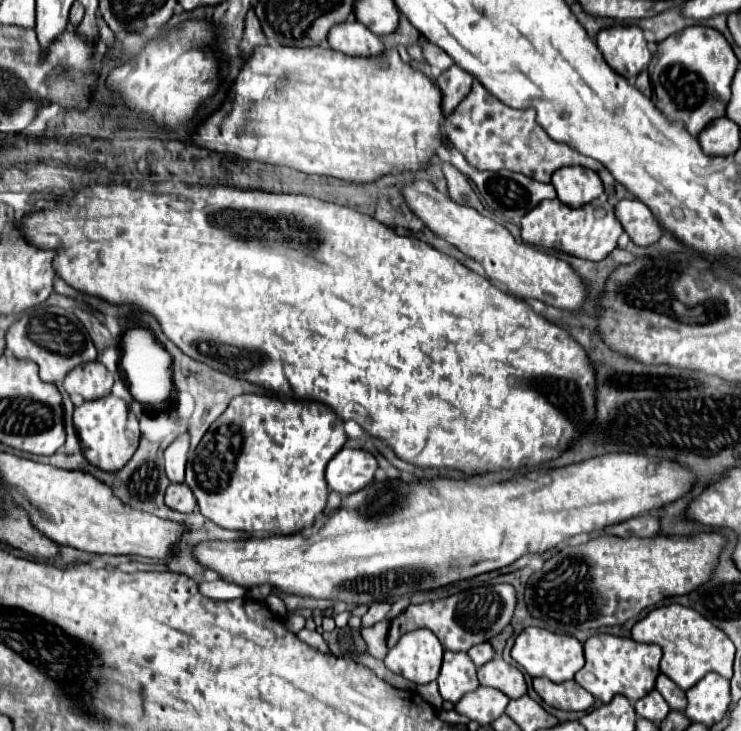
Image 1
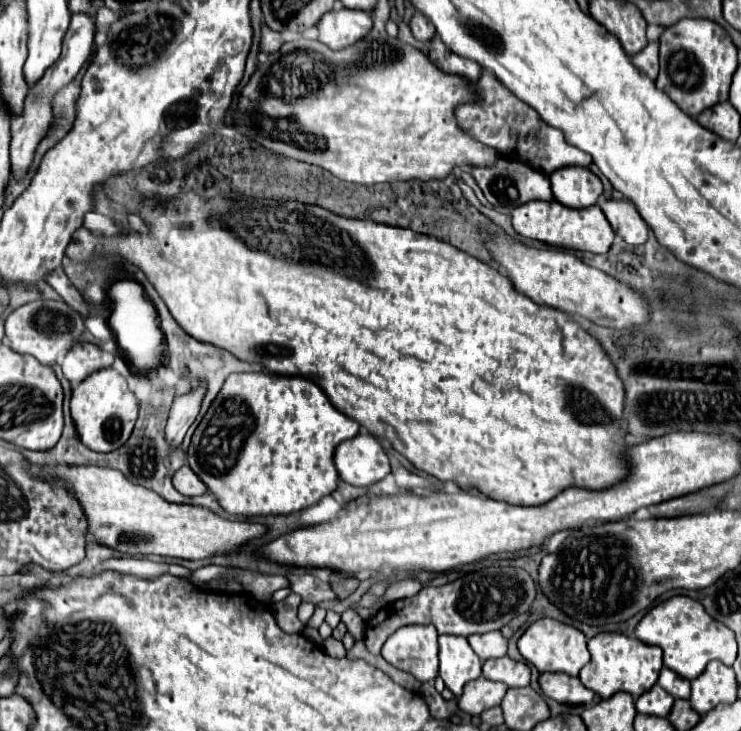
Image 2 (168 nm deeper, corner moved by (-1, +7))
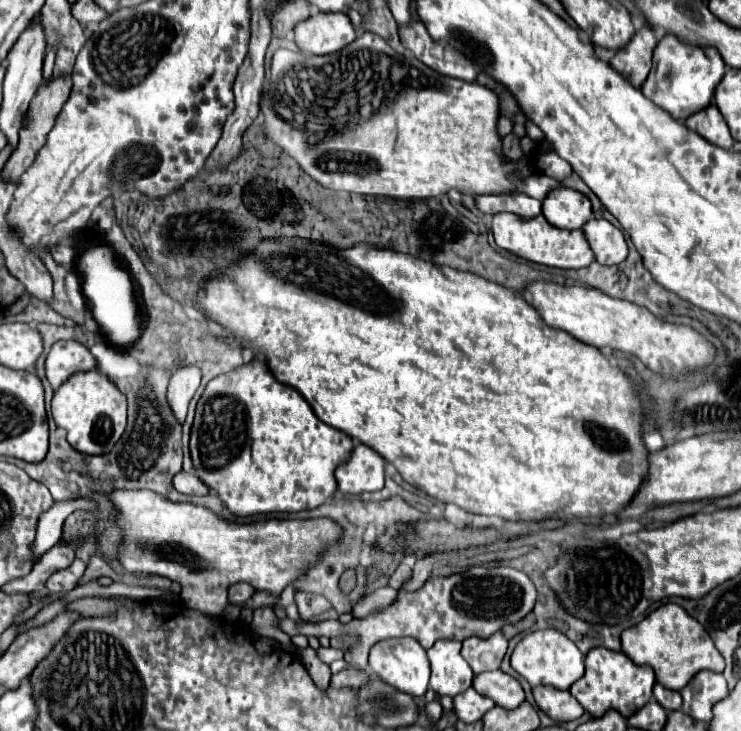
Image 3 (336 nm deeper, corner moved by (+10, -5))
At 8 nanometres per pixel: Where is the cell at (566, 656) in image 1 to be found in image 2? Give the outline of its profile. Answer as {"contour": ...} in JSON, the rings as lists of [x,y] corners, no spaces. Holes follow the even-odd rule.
{"contour":[[[541,618],[541,620],[533,622],[525,630],[525,634],[519,638],[517,646],[519,646],[521,656],[527,662],[531,662],[539,672],[565,672],[569,676],[577,676],[579,670],[591,660],[585,634],[575,626],[563,624],[553,618]]]}

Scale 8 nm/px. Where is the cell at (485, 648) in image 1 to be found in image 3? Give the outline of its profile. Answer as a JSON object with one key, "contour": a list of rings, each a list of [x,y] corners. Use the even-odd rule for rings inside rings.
{"contour":[[[502,632],[492,634],[490,638],[468,638],[462,642],[462,658],[470,664],[474,674],[498,670],[500,662],[506,654],[508,640]]]}

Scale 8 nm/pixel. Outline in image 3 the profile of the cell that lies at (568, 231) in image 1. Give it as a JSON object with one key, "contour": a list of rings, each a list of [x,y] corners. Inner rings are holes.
{"contour":[[[496,214],[492,222],[494,240],[500,248],[526,258],[530,262],[538,262],[544,266],[554,268],[584,268],[594,262],[594,252],[584,236],[584,230],[560,230],[546,222],[546,218],[540,214],[536,218],[522,218],[512,214]]]}

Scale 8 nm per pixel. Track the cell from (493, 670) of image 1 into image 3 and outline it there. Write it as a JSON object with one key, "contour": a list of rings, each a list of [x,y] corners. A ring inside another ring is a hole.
{"contour":[[[502,670],[476,674],[472,688],[478,694],[492,698],[498,706],[504,706],[510,710],[524,702],[524,690],[522,690],[520,682]]]}

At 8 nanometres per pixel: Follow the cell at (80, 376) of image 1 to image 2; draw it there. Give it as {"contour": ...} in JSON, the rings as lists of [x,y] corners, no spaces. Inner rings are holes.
{"contour":[[[79,342],[71,346],[71,352],[67,352],[63,360],[63,374],[71,384],[83,382],[89,374],[109,368],[113,364],[113,354],[105,352],[101,346],[91,342]]]}

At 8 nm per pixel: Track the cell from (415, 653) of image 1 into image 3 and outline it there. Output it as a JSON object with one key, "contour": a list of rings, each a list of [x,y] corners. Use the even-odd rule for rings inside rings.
{"contour":[[[412,637],[388,638],[380,640],[370,652],[370,672],[376,674],[380,680],[386,680],[386,684],[394,686],[396,690],[410,694],[410,696],[424,696],[428,690],[428,678],[430,678],[430,668],[428,668],[428,658],[426,650],[416,644],[416,639]]]}

